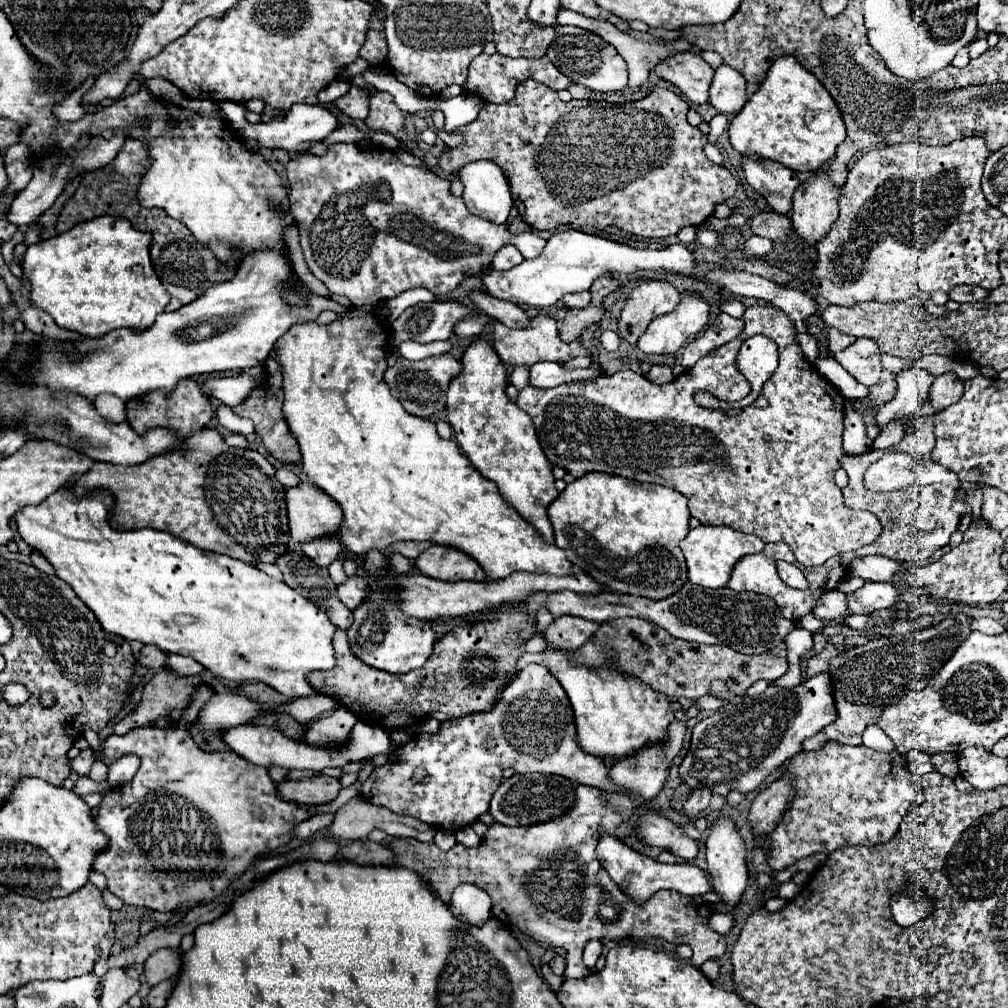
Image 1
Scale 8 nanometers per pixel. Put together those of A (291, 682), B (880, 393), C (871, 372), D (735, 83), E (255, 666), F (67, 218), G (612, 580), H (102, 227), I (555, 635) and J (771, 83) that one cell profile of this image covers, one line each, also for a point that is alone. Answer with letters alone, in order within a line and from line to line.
A E
B
C
D
F
G
H
I
J

